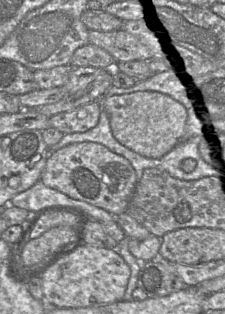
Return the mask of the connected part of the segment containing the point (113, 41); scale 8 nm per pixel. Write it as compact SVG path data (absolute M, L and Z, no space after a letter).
M89 30L89 43L107 51L116 62L150 60L149 49L134 35L123 31Z

